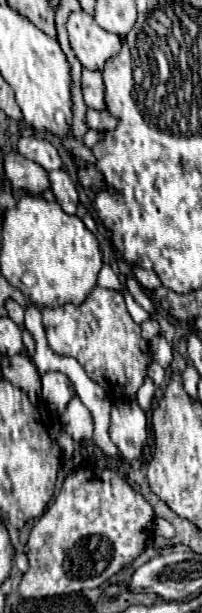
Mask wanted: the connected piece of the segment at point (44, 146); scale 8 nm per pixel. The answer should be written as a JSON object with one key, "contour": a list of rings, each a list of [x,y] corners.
{"contour":[[[22,137],[18,141],[18,153],[22,153],[26,159],[36,161],[46,171],[62,169],[62,159],[56,151],[56,147],[40,137]]]}

